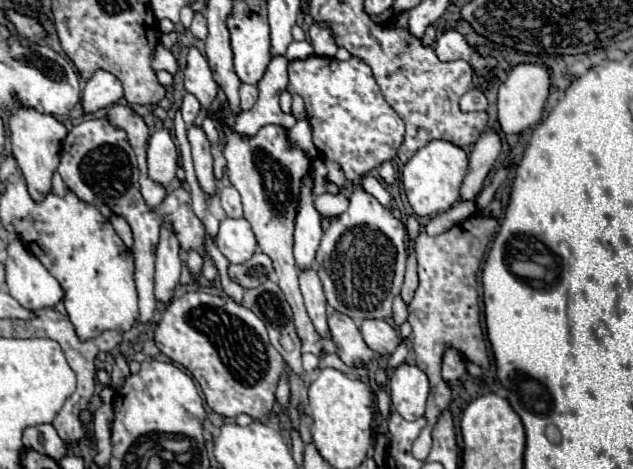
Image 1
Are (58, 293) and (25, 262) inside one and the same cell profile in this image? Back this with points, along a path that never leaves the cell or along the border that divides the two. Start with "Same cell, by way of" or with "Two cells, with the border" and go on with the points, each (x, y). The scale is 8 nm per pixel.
Same cell, by way of (39, 280)

